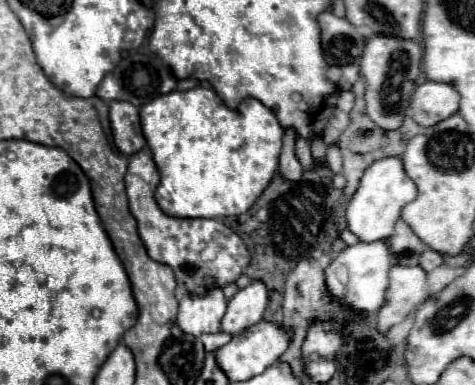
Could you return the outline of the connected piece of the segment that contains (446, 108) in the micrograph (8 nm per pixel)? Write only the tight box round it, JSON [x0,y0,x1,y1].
[412,82,458,128]

